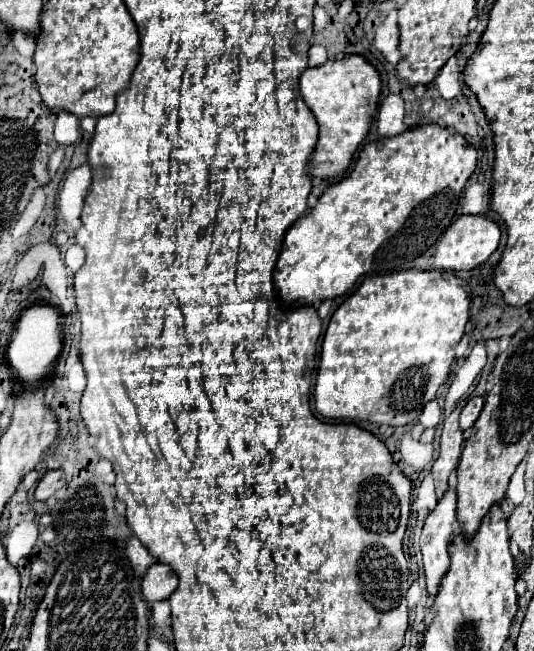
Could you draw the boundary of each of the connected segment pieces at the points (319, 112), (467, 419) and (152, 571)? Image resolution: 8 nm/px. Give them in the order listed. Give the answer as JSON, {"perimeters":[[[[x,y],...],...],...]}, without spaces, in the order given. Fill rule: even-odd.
{"perimeters":[[[[345,55],[339,61],[325,61],[319,67],[305,69],[299,79],[299,91],[319,123],[319,141],[309,163],[311,177],[339,177],[351,165],[353,155],[371,129],[381,95],[379,71],[363,55]]],[[[471,397],[471,399],[465,403],[465,407],[461,409],[461,415],[459,415],[459,427],[461,427],[463,431],[469,429],[469,427],[477,421],[481,409],[483,409],[483,397]]],[[[153,563],[141,579],[141,593],[149,605],[169,599],[169,595],[175,589],[177,589],[177,575],[169,565],[163,563]]]]}

